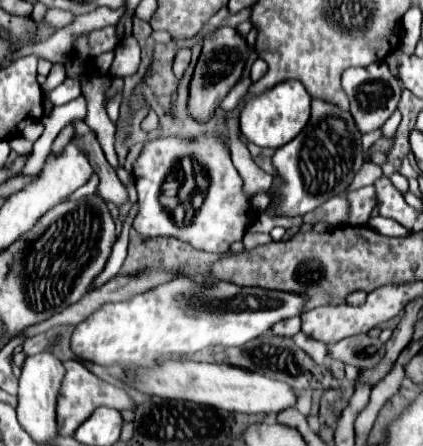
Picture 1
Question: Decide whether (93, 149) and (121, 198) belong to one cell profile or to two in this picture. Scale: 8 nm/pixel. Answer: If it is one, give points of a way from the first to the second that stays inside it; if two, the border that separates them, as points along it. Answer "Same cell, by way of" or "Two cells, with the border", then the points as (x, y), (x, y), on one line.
Same cell, by way of (104, 174)

